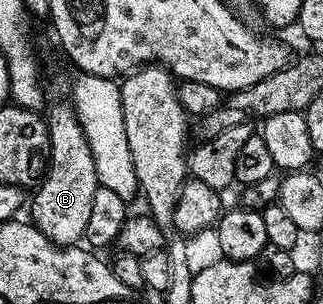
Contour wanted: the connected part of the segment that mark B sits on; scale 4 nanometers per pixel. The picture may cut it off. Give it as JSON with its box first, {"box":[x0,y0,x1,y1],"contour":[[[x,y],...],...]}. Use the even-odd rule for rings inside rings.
{"box":[29,103,99,245],"contour":[[[63,103],[63,105],[55,105],[48,113],[45,113],[45,120],[47,122],[47,130],[49,131],[49,143],[51,144],[51,155],[49,158],[49,168],[42,181],[38,182],[37,188],[34,190],[35,198],[30,198],[29,209],[31,205],[30,220],[42,231],[46,237],[55,245],[79,245],[87,236],[87,228],[89,227],[89,215],[93,208],[93,191],[99,189],[99,180],[97,179],[97,169],[93,167],[93,153],[89,151],[89,143],[85,139],[85,131],[81,127],[81,123],[77,119],[75,109],[70,103]]]}

